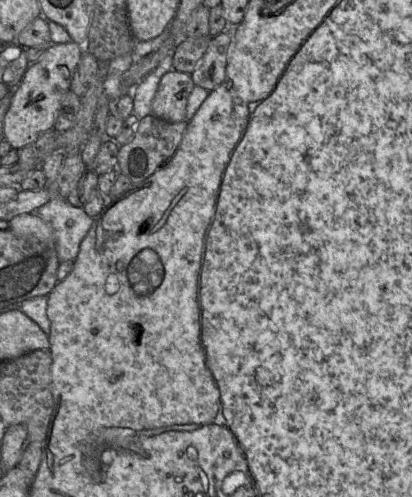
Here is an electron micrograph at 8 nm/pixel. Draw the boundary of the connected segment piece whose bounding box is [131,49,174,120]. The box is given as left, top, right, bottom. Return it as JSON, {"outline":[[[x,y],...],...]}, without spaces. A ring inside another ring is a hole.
{"outline":[[[171,49],[156,69],[147,75],[131,93],[134,101],[132,115],[135,115],[139,120],[151,115],[152,101],[158,89],[160,80],[164,74],[173,70],[173,55],[174,52],[173,49]]]}

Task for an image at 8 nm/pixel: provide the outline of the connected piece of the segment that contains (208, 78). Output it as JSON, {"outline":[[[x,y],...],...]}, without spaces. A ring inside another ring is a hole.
{"outline":[[[229,30],[212,37],[208,48],[193,73],[193,82],[208,92],[216,89],[226,77],[230,51],[231,32]]]}

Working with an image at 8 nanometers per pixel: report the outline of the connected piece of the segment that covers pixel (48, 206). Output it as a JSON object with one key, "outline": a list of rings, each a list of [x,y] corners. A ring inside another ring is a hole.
{"outline":[[[66,199],[50,200],[32,213],[36,213],[53,228],[59,264],[74,261],[81,242],[92,227],[93,218],[83,207],[75,207]]]}

